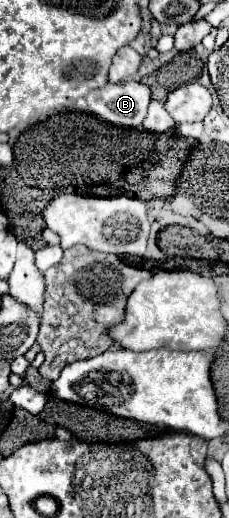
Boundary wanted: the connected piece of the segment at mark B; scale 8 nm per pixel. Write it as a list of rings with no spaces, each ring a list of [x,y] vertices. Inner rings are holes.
[[[130,80],[120,84],[106,84],[86,96],[88,110],[114,126],[138,128],[150,104],[150,88],[142,82]]]

